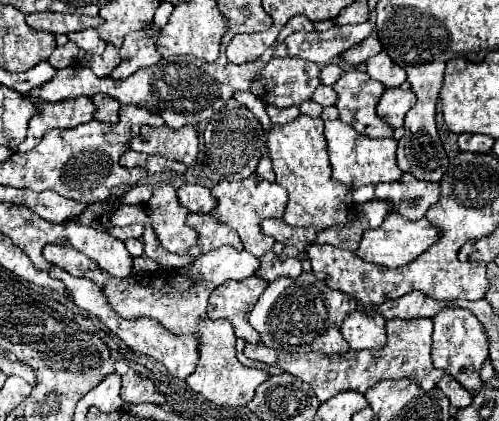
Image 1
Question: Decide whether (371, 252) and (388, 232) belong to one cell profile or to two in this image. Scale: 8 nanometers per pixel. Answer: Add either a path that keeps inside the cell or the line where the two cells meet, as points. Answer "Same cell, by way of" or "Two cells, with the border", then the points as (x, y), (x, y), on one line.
Same cell, by way of (385, 246)

